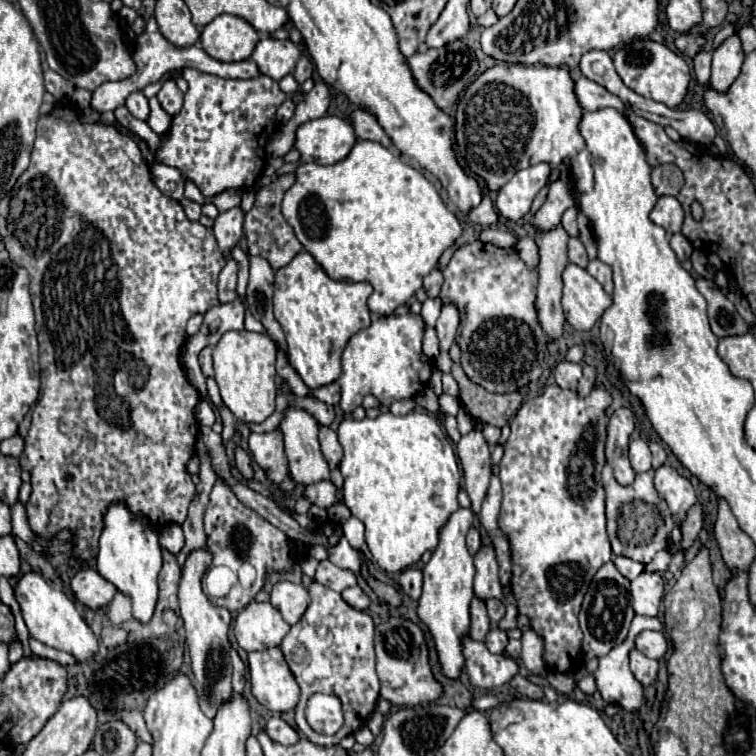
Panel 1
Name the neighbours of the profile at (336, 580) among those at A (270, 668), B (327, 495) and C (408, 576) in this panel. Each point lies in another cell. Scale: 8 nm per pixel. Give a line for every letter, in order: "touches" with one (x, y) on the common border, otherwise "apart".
A: apart
B: apart
C: apart

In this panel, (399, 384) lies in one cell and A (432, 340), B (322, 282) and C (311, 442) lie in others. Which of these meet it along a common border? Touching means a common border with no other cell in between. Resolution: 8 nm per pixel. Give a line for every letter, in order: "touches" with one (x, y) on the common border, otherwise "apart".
A: touches (422, 348)
B: touches (345, 346)
C: apart

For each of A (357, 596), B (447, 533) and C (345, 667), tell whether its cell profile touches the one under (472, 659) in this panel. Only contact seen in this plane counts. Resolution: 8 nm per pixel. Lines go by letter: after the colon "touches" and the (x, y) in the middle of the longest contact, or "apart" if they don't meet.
A: apart
B: touches (463, 650)
C: apart

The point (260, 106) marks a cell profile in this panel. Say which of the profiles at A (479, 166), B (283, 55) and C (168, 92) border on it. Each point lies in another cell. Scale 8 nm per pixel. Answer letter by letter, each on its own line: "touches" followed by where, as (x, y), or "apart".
A: apart
B: touches (270, 77)
C: touches (182, 106)

